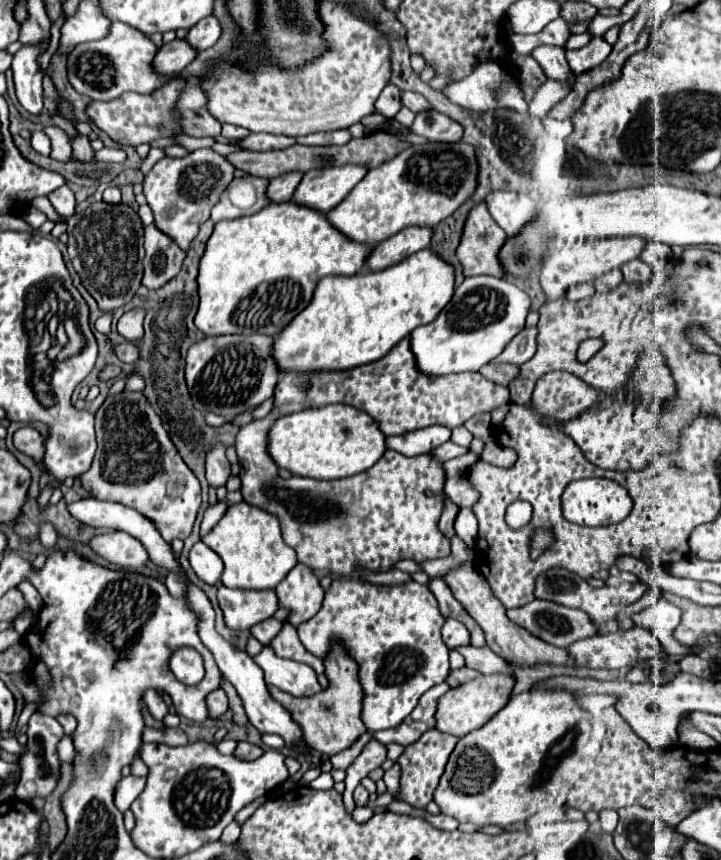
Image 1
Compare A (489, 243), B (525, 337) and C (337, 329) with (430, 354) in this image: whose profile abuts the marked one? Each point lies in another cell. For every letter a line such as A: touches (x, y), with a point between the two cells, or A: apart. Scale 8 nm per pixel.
A: touches (485, 274)
B: touches (507, 344)
C: touches (437, 314)

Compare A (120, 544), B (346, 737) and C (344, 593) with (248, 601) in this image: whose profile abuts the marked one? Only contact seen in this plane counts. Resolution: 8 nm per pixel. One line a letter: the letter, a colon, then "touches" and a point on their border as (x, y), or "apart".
A: apart
B: apart
C: apart

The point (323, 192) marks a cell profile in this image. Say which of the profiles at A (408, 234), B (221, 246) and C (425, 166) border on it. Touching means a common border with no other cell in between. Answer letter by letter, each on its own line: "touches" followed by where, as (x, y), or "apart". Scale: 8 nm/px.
A: apart
B: touches (308, 207)
C: touches (348, 193)

